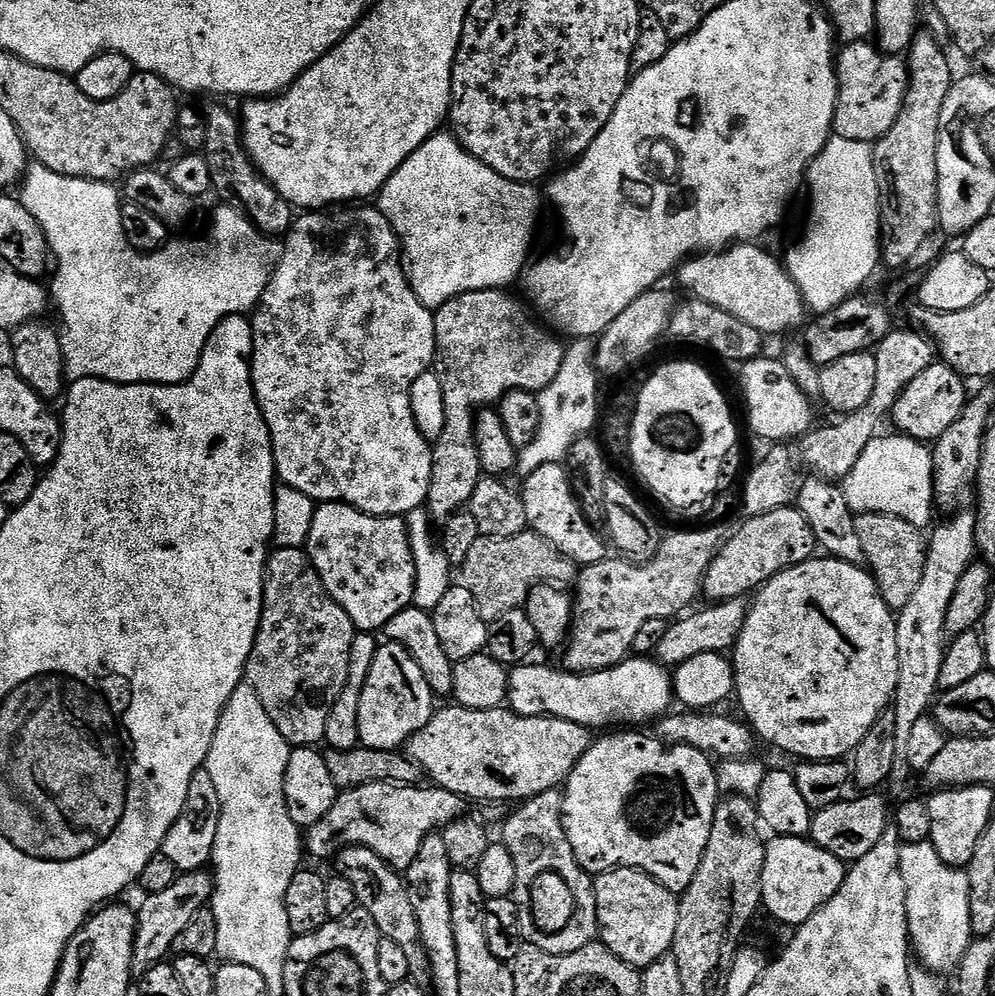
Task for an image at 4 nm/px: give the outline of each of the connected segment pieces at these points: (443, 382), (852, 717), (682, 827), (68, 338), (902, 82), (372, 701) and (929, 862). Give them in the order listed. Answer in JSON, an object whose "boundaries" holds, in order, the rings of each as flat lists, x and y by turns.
{"boundaries":[[[502,288,474,290,450,298,450,302,446,302,434,312,436,317,434,371,440,383,440,393,444,403,444,432,432,444,432,469,426,507,429,517,436,522,449,520,454,513,461,511,474,494,474,486,478,486,478,482,482,479,478,450,474,442,477,412,485,406,499,405,507,392,526,390,539,394,543,388,550,386,550,382,554,382,558,370,562,370,566,348,563,343,560,345,561,337,553,334,537,319,523,299,520,301,510,293,511,291]],[[813,558,802,562,793,568,787,568,770,577,765,584,760,585,748,609,748,617,742,626,742,634,738,638,736,647,731,649,732,673,736,679,734,700,740,703,743,719,747,721,753,732,761,741,768,744,777,744,784,752,792,756,800,756,801,761,806,760,838,760,847,757,856,751,858,742,866,738,866,730,878,722,884,712,889,711,893,703,895,687,898,686,898,638,896,637,897,617,893,609,882,598,876,580,871,572,859,564,847,564,835,558,820,560]],[[616,730,611,734,604,734,601,738,593,739,591,746,582,754,582,758,574,766,574,770,568,776,566,783,563,785,564,793,564,829,566,838,574,850,574,858,590,874,599,874,608,872,611,868,637,868,639,872,645,872,655,880,664,884,677,894,683,894,690,886,694,874,698,874,698,862,702,862,702,854,706,850,706,842,710,842,710,826,714,822,714,814,718,797,722,789,718,779,717,769,708,753,699,752,697,748,691,748,685,744,665,744,663,740,655,735,643,736,640,730]],[[33,163,25,171,22,177,24,184,24,196,22,202,30,214,42,226,44,237,48,240,48,247,51,255,60,259,60,269,56,272,56,281,50,284,50,296,60,307,60,316,64,319,64,328,59,329,62,350,64,351,64,366,67,375,72,380,82,378,98,378,99,380,109,380,115,384,183,384,185,380,195,374,196,368,200,365,200,359,204,353,206,342,210,338,212,331,228,316,239,316,248,314,260,303,262,294,266,290,268,281,271,280,273,272,276,271,278,263,278,244,275,239,269,238,252,225,239,208,231,206,220,206,216,212,216,221,212,224,212,237,209,240,180,240,169,242,163,248,156,249,155,252,139,252,126,238,120,226,120,206,122,196,116,192,111,183,102,180,83,180,77,176,63,176,46,166]],[[853,40,835,57,836,109,832,119,835,135,872,144,894,126,908,89,908,65,900,56,888,56,875,43]],[[384,642,377,647,370,674,366,674,366,686,362,686,362,698,358,702,358,734,360,744,370,750,403,749,408,739,434,715,434,697,426,674,422,674,418,662,402,645]],[[931,841,903,843,899,852,899,866,902,870,903,885,906,886,909,941,915,957,917,954,923,963,921,965,937,975,955,973,974,939,970,926,970,886,967,871,950,867,943,862]]]}

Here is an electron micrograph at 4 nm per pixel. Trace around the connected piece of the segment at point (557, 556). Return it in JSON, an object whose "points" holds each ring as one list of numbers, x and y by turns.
{"points":[[525,530,522,534,514,534,510,538,494,538,481,536,470,554,466,554,466,562,462,566,464,572,463,587,474,594,474,602,478,606,478,614,489,622,497,620,515,608,523,608,530,590,536,584,555,582,560,586,568,586,578,575,577,565,566,559,554,545,546,542,542,534]]}

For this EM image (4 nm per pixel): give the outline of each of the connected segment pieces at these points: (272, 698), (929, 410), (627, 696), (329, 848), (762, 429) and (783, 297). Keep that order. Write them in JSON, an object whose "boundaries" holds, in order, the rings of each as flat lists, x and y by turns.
{"boundaries":[[[277,547,269,555,268,565,264,568,262,614,248,659,246,682,254,694,262,698,262,706,266,706,270,722,278,726,278,734,286,738,289,746,306,748,319,745,324,740,330,710,334,710,334,702,338,702,338,694,342,694,350,674,350,646,357,631,350,622,350,614,346,614,346,610,330,598,326,586,322,586,322,578,318,578,304,548]],[[934,362,918,374,900,394,892,406,891,423,896,423,895,431,911,440,934,442,958,420,964,405,970,399,970,391,965,377,959,376,948,364]],[[633,655,601,672,570,672,559,667,547,668,544,664,532,663,525,662,513,667,508,673,507,703,519,716,553,716,581,724,589,730,616,730,621,726,644,726,640,724,648,723,651,725,665,715,673,707,671,704,674,704,673,673,655,658]],[[367,784,349,788,337,795,334,806,306,832,306,852,320,860,328,860,343,848,366,846,378,854,391,868,406,870,427,836,443,830,465,815,463,796,445,788,411,784]],[[783,359,743,361,740,372,740,384,744,387,744,400,748,403,748,424,756,436,761,436,768,442,792,442,812,431,813,401,804,397,802,390,794,386,794,378,786,374,786,366]],[[737,242,721,251,689,259,678,269,681,286,695,299,710,302,720,310,742,318,742,322,749,323,759,332,771,334,799,329,806,320,804,296,792,281,793,273,756,244,759,243]]]}

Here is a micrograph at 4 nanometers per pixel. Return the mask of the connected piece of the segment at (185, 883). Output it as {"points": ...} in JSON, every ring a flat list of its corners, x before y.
{"points":[[207,871,185,872,177,875,174,886,161,892,151,893,136,917,136,937,134,938,134,954,132,955,132,975,139,978,154,966,158,966,169,955,174,946,174,938,182,934,182,929,202,910,212,898,214,880]]}

